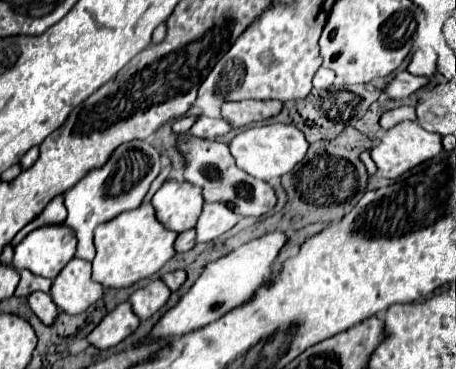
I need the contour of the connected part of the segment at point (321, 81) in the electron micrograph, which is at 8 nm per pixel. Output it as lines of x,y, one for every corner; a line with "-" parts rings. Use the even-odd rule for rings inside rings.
321,67
315,73
315,77
313,77
313,87
315,89
327,89
327,87
333,85
333,81
335,81
335,73
329,71
329,69
325,69
325,67

